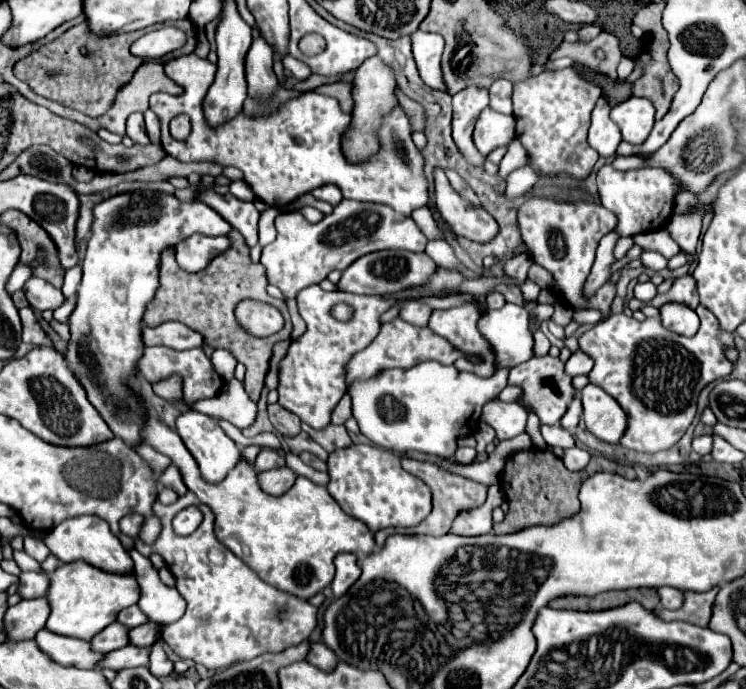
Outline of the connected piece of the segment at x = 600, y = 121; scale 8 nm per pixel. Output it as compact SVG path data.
M600 97L594 111L592 111L592 125L590 125L590 133L588 133L588 143L602 157L612 157L612 155L616 155L620 141L622 141L620 129L610 119L610 105L604 97Z

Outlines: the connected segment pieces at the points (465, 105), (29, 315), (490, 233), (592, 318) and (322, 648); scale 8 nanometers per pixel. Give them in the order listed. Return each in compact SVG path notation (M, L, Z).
M466 87L460 93L452 97L454 103L454 141L460 147L462 155L472 163L472 165L482 165L484 157L476 151L474 141L472 141L472 131L476 125L476 119L482 109L488 107L488 89L482 87Z
M32 307L20 309L20 319L22 319L22 327L24 327L24 333L22 333L22 341L24 343L32 343L32 345L40 345L40 347L54 347L50 337L40 327L38 319L34 317L34 309Z
M434 169L434 195L440 215L458 237L476 243L488 243L496 237L498 223L494 217L484 207L468 203L458 191L454 191L442 169Z
M590 309L590 311L576 311L572 315L572 321L578 325L596 325L600 321L600 313Z
M312 643L312 649L310 649L310 655L306 657L310 663L316 663L316 667L324 669L324 671L330 671L334 669L336 665L336 655L332 649L328 649L324 643Z

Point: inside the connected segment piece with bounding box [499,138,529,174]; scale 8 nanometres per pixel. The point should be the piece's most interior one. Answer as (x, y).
(516, 156)

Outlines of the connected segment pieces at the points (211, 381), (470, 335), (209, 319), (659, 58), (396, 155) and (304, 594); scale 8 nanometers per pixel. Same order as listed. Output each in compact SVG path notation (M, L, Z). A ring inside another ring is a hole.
M146 347L138 361L138 367L150 383L166 379L172 373L180 373L184 379L184 397L188 403L194 403L194 401L206 399L206 397L214 397L222 391L222 385L224 385L222 377L216 373L212 361L206 357L202 347L186 349L186 351L174 351L170 347Z
M462 305L446 311L434 311L430 317L428 327L436 331L440 337L448 339L454 347L458 347L462 353L466 353L462 359L458 359L454 365L458 371L470 371L482 377L494 375L494 353L492 347L482 339L482 335L476 329L480 309L474 305ZM470 357L478 357L480 363L472 363Z
M232 229L228 233L228 239L230 239L230 247L224 253L220 253L216 259L212 259L212 263L204 271L198 271L198 273L182 271L174 261L174 249L166 249L162 253L160 285L158 285L154 299L146 305L144 323L148 327L156 327L164 321L180 321L180 323L188 325L190 329L202 333L204 341L208 345L228 349L238 359L238 362L246 365L244 388L252 401L258 401L260 391L264 387L266 373L268 373L272 347L278 341L290 339L292 321L290 321L284 301L268 297L268 295L264 295L264 291L258 291L258 297L254 297L258 283L252 277L266 277L266 269L262 267L262 263L252 263L250 247L244 243L244 239L238 231ZM264 297L266 297L268 305L274 305L284 315L284 327L274 335L254 337L244 327L238 325L238 321L234 317L234 309L244 299L264 299Z
M666 31L658 33L650 43L650 49L640 55L644 63L644 75L632 85L632 93L636 97L646 97L654 103L656 119L662 119L672 103L674 93L678 91L678 79L670 71L666 51L668 51L668 35Z
M192 53L170 59L164 65L164 71L172 81L184 87L184 95L174 97L168 93L154 93L150 97L150 109L160 117L162 147L174 159L184 163L216 161L224 167L238 167L256 197L272 207L284 207L296 197L326 183L338 185L346 199L380 201L398 211L414 211L416 205L428 203L428 181L422 173L424 159L412 143L412 129L400 105L388 115L388 119L384 119L380 129L380 153L362 165L352 165L340 155L340 135L350 125L350 115L342 113L336 99L308 91L302 97L288 101L270 117L252 119L242 113L238 119L226 123L226 127L210 131L210 127L202 123L202 99L214 81L216 65ZM182 113L190 117L192 131L186 141L176 141L168 131L168 123L172 117Z
M158 415L146 417L146 427L142 429L140 435L158 453L170 457L170 461L180 469L184 485L190 491L194 491L198 495L198 499L214 511L218 541L224 547L228 547L236 557L246 561L258 573L258 577L262 581L266 581L266 583L270 583L270 585L274 585L282 591L290 591L292 595L298 595L300 599L310 599L318 591L322 591L326 585L330 585L330 581L334 577L334 563L332 561L338 553L348 551L348 553L354 553L354 555L370 555L374 551L374 533L370 533L370 529L362 521L346 515L338 507L338 503L334 503L334 499L326 491L326 487L316 485L306 477L298 477L290 491L286 491L282 497L274 497L274 495L264 493L258 487L256 469L250 463L240 461L220 483L208 483L208 481L202 479L198 463L194 461L194 457L190 455L190 451L182 443L182 439Z

